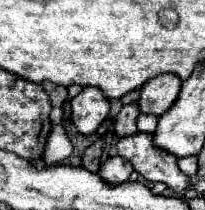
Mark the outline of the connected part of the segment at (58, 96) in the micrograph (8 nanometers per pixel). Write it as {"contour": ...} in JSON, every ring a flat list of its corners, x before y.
{"contour":[[43,82,41,86,43,86,43,90,49,94,53,106,63,106,63,102,67,100,67,88,55,86,55,84,51,84,51,82]]}

